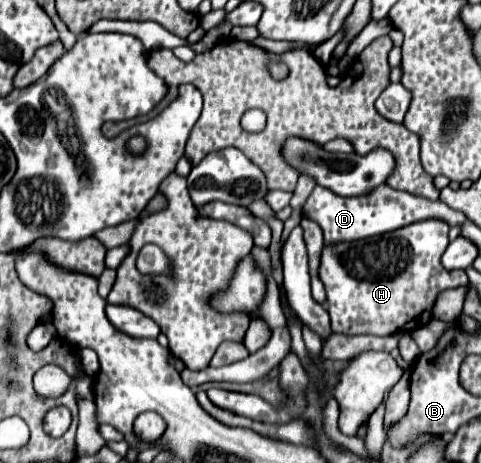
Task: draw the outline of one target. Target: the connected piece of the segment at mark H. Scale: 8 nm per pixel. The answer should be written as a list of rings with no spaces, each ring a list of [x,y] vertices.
[[[425,219],[425,221],[417,221],[417,223],[411,223],[411,225],[405,225],[397,231],[391,231],[391,233],[385,233],[385,235],[379,235],[375,239],[361,239],[361,241],[351,241],[351,243],[337,243],[335,247],[323,247],[323,255],[321,255],[321,267],[319,267],[319,277],[325,285],[325,291],[327,291],[327,311],[331,315],[331,327],[333,327],[333,333],[341,333],[341,335],[391,335],[391,333],[397,332],[411,332],[417,327],[423,326],[420,315],[429,315],[431,319],[431,313],[433,313],[433,307],[435,307],[435,299],[441,291],[445,289],[451,289],[455,285],[465,285],[465,271],[447,271],[443,265],[441,265],[441,255],[443,251],[447,249],[449,245],[449,225],[441,219]]]

